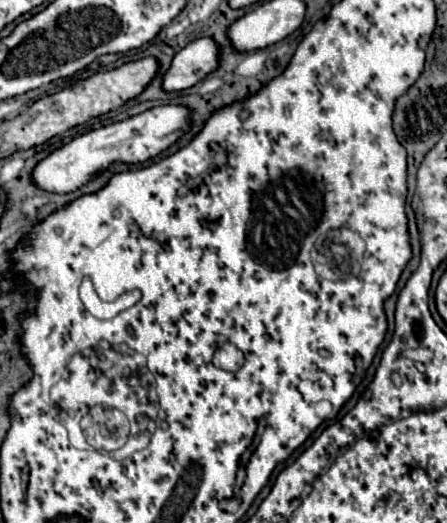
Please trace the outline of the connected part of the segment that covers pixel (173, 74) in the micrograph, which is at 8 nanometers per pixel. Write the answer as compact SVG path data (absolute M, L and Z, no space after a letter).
M196 39L178 51L170 69L162 77L162 89L184 91L202 81L210 71L218 67L218 47L212 39Z

